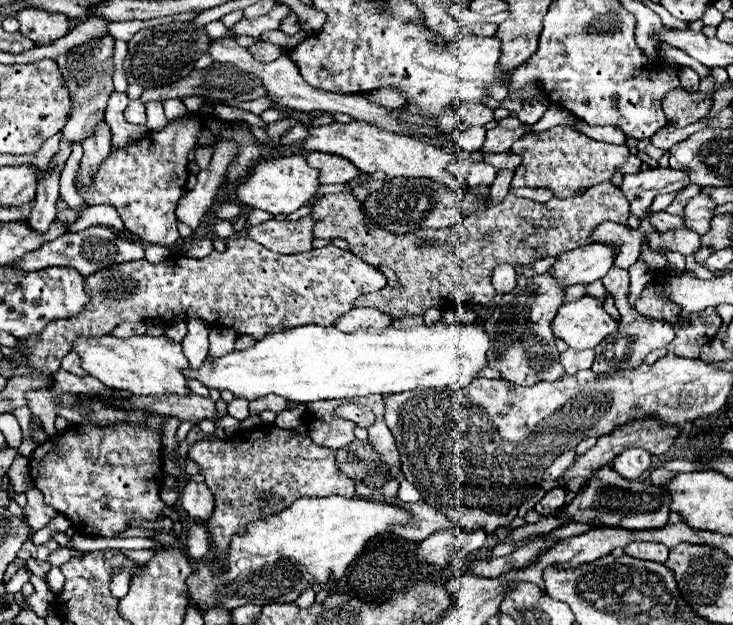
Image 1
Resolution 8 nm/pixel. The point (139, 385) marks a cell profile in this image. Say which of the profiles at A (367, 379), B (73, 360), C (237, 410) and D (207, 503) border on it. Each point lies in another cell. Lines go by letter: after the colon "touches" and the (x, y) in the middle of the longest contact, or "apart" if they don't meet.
A: touches (185, 370)
B: touches (81, 360)
C: apart
D: apart

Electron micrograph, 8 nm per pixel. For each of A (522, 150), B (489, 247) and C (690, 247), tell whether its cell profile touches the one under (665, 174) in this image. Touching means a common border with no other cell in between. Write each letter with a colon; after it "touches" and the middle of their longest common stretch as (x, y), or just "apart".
A: touches (632, 174)
B: touches (626, 198)
C: apart

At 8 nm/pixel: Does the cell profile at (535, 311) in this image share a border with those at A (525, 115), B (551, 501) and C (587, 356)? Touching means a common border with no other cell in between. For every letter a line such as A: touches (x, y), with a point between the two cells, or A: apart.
A: apart
B: apart
C: touches (561, 364)

